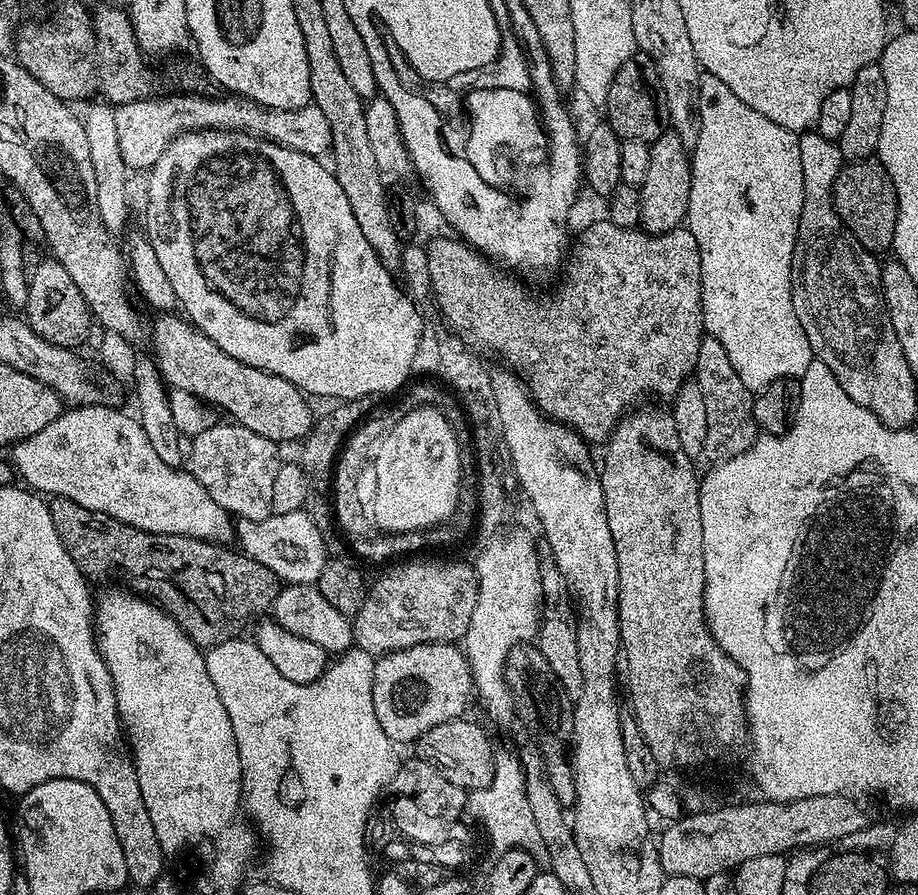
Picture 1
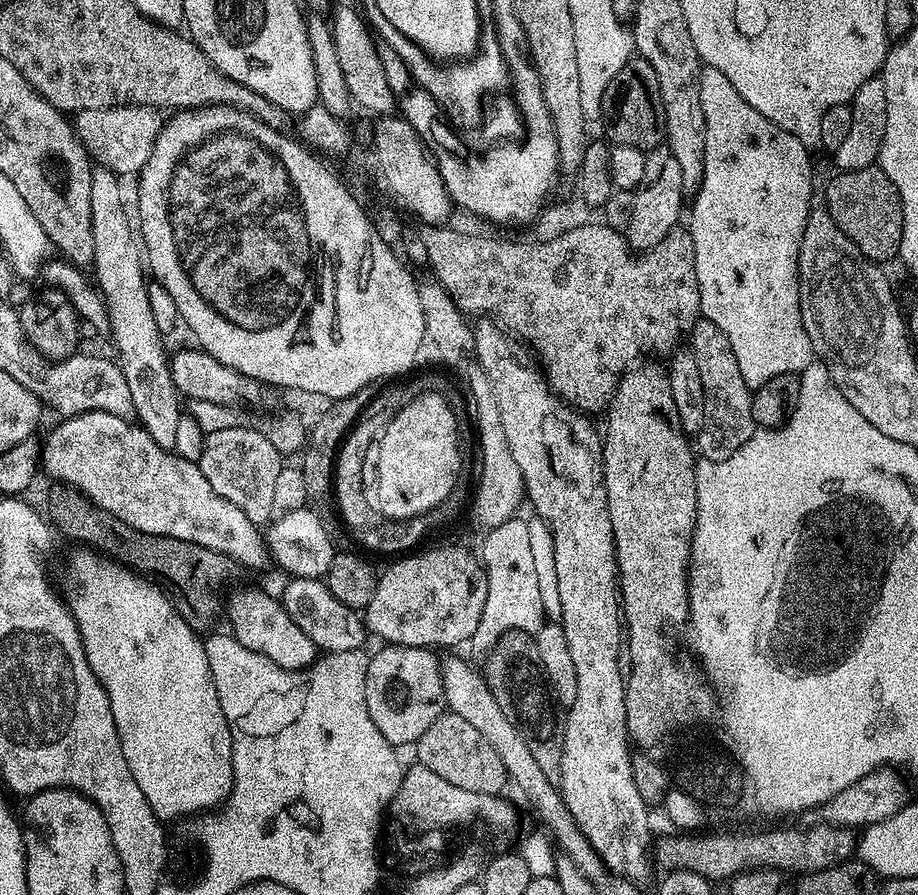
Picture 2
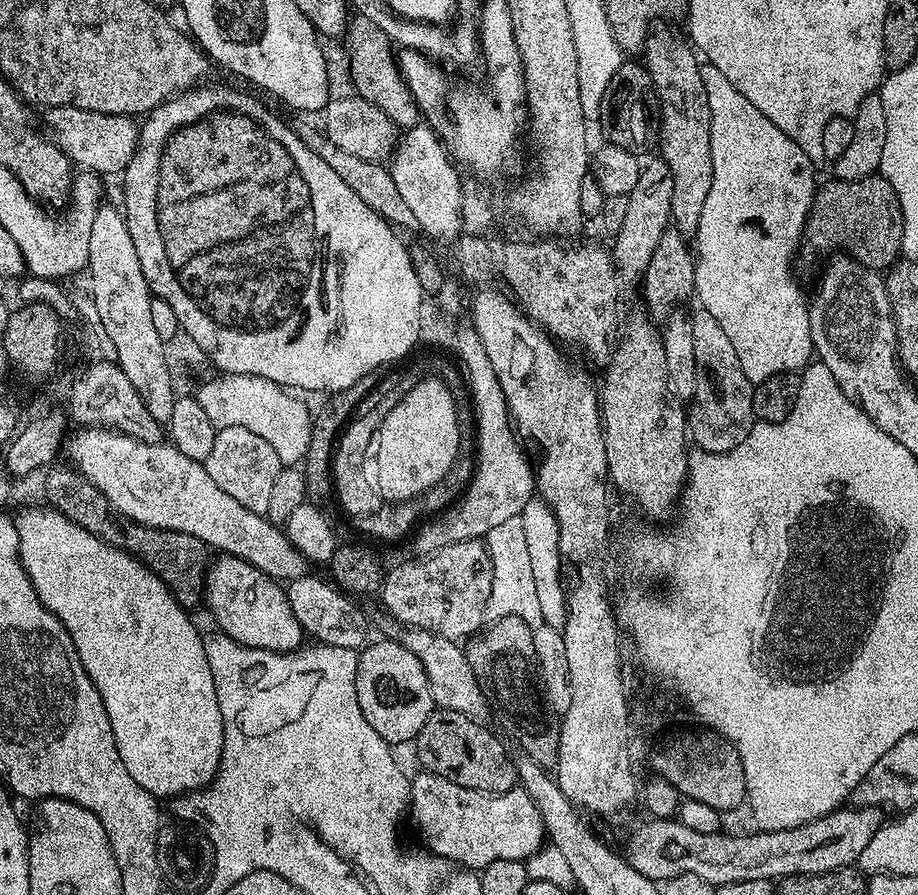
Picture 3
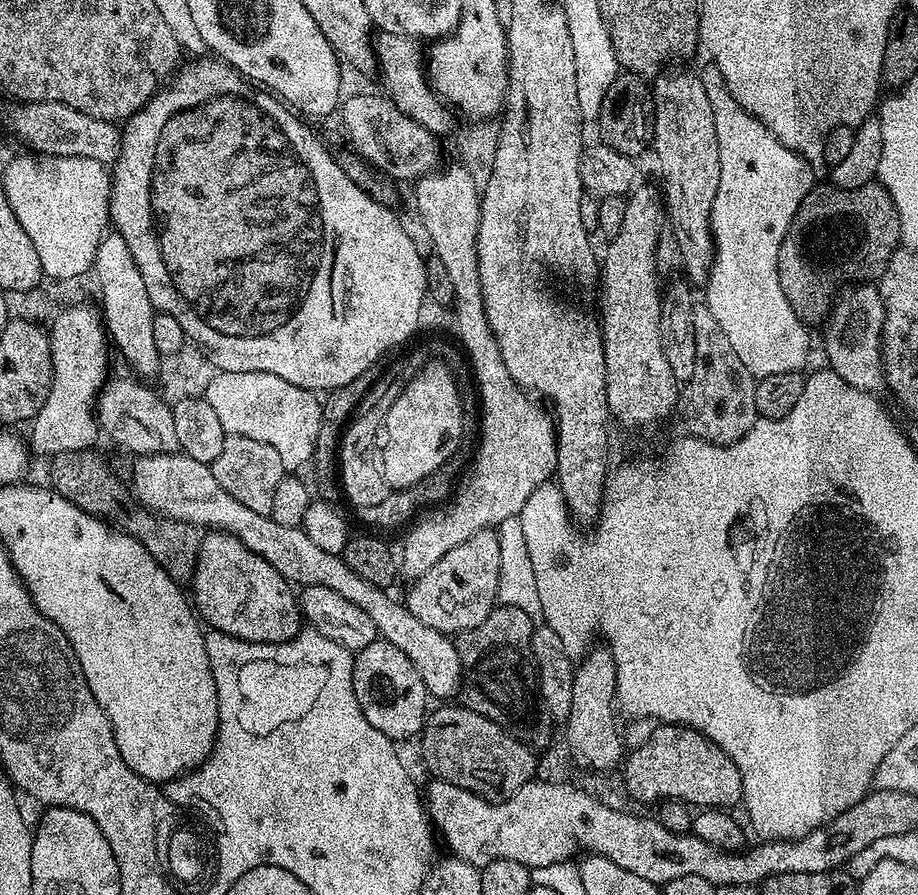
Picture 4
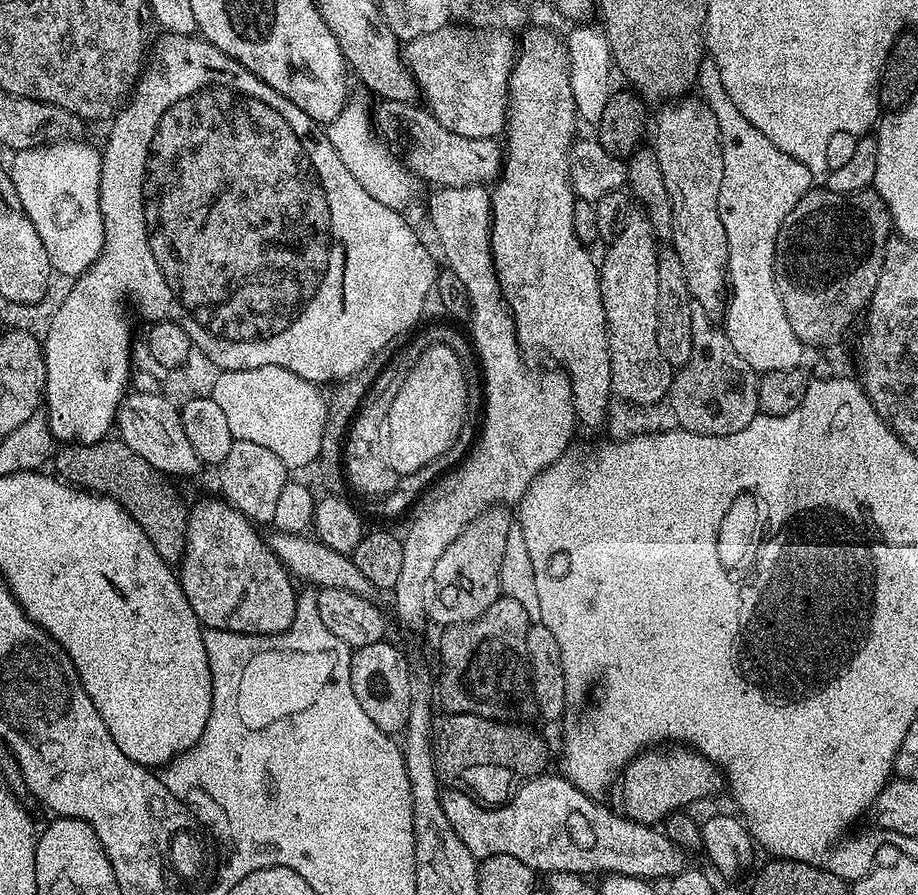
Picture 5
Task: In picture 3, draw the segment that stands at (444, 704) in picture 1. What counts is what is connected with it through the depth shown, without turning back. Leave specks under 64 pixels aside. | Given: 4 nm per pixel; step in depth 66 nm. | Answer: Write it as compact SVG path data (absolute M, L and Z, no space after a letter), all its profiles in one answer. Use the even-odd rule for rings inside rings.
M380 638L377 644L369 643L359 657L356 689L358 706L362 706L366 722L370 722L390 746L415 741L422 726L426 726L426 718L434 711L430 682L422 662L396 638Z

